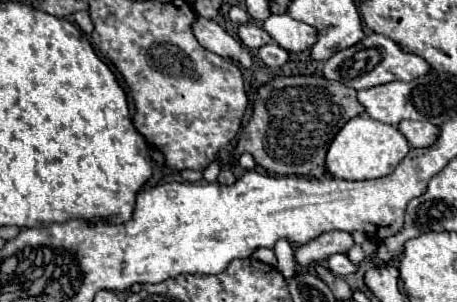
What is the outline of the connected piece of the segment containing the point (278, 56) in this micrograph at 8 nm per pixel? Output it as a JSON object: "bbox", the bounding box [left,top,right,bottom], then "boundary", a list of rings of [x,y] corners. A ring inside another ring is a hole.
{"bbox":[259,42,289,68],"boundary":[[[271,42],[271,44],[265,44],[265,46],[259,48],[259,58],[261,58],[267,66],[275,68],[275,66],[283,66],[283,64],[287,62],[289,52],[283,50],[279,44]]]}

